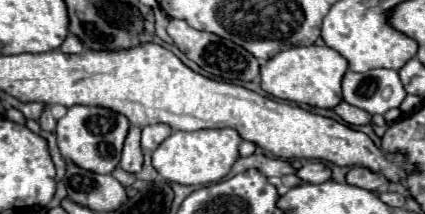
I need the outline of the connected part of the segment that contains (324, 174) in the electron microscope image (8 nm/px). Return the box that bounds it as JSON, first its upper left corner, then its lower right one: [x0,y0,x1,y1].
[298,162,332,184]

